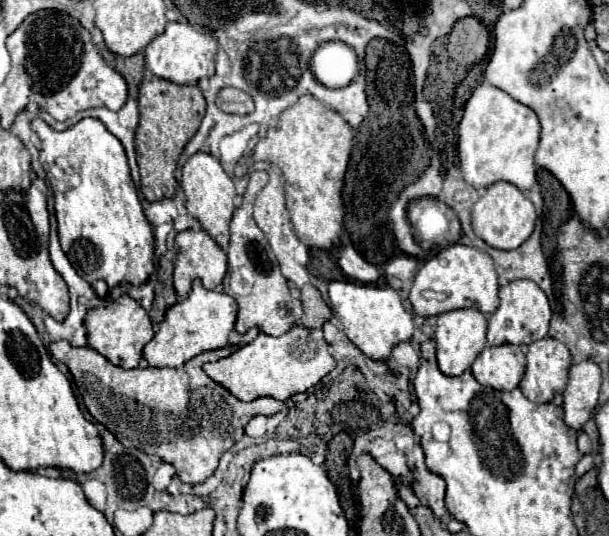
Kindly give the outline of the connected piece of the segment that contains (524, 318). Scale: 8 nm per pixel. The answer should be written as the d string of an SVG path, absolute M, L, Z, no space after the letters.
M529 280L509 282L507 286L499 288L499 298L501 298L499 308L489 316L487 346L531 344L531 342L547 336L549 320L551 320L551 308L549 308L545 292L535 282L529 282Z

